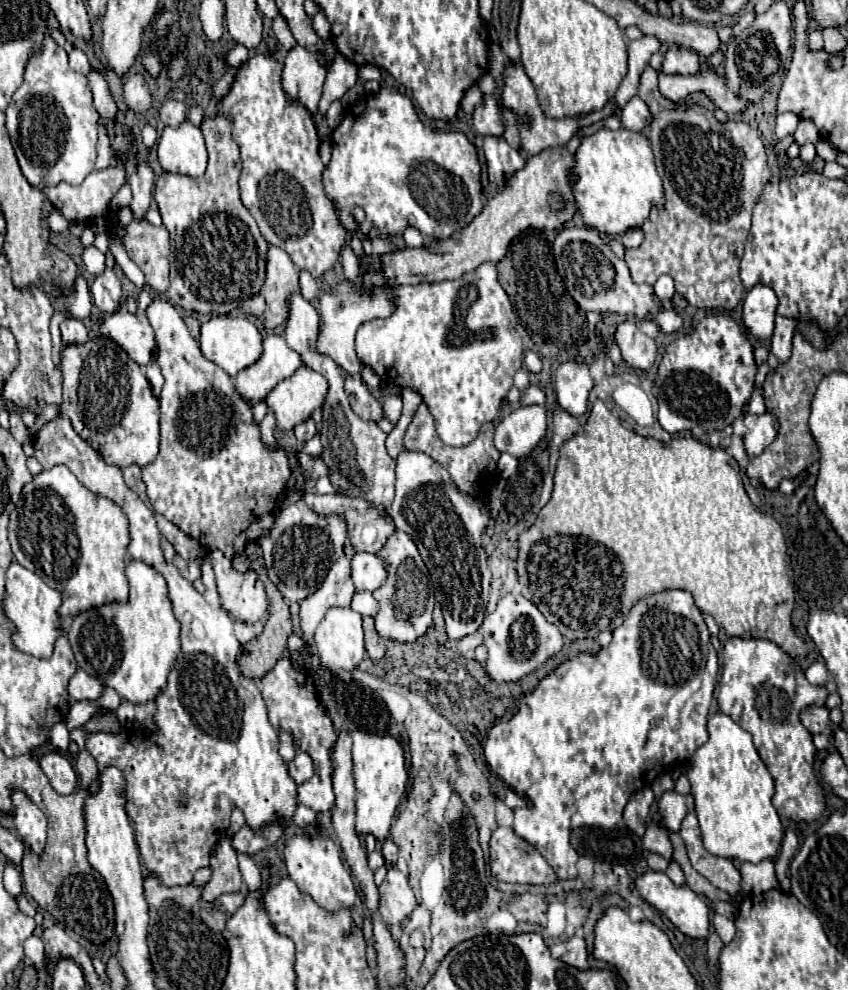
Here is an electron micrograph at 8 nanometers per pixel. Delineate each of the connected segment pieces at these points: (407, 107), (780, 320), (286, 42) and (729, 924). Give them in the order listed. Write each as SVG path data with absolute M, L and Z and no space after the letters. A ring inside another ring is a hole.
M382 88L378 94L374 96L364 96L362 102L356 102L354 106L350 106L350 110L346 112L342 124L334 130L332 134L332 158L330 164L324 168L324 186L326 186L326 194L330 200L338 202L338 212L340 212L340 222L346 230L354 230L360 228L364 234L388 234L388 236L396 236L400 232L404 232L408 226L414 226L422 232L422 236L426 240L446 240L450 238L454 232L460 232L464 226L468 226L480 212L482 212L482 184L480 184L480 164L478 164L478 156L476 156L476 148L474 144L462 134L462 132L436 132L436 130L428 130L424 128L424 124L420 122L412 100L402 96L398 90L388 90ZM354 206L360 206L366 212L366 222L362 222L360 226L354 222L354 218L350 216L350 210Z
M776 316L776 328L772 336L772 354L778 358L778 362L788 360L792 350L792 336L796 332L796 320L788 316Z
M276 16L276 18L274 18L272 30L274 30L278 42L280 42L286 50L290 50L292 46L296 46L296 40L294 40L294 36L292 36L292 32L290 32L290 28L288 28L288 24L286 24L286 20L284 20L282 16Z
M716 914L716 916L714 916L714 926L716 926L716 932L718 932L718 936L722 938L724 946L730 944L732 938L734 938L734 932L736 932L736 930L734 930L734 922L728 920L728 918L724 918L724 916L720 916L720 914Z

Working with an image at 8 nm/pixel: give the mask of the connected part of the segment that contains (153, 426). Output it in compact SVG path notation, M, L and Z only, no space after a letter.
M92 330L84 344L66 344L62 348L62 410L72 420L74 430L90 442L96 450L104 454L110 464L128 466L138 464L146 466L154 462L158 454L158 414L160 402L152 392L152 386L142 372L142 368L108 336L102 336L98 330Z

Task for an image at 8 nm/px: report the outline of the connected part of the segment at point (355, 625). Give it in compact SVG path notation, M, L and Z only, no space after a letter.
M330 608L314 632L314 646L330 670L356 668L366 654L362 616L352 608Z

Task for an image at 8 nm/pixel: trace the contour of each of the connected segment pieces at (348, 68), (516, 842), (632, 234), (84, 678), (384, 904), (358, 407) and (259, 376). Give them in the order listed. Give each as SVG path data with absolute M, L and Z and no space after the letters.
M342 54L336 56L334 64L328 70L328 76L326 76L326 82L324 82L324 94L322 94L322 100L320 100L320 106L318 106L318 110L322 114L326 114L330 104L340 100L344 96L344 92L350 90L350 86L356 84L356 70L358 68L352 62L348 62Z
M504 826L496 828L490 838L490 872L498 880L520 884L552 884L556 880L542 854Z
M628 230L620 240L626 248L638 248L642 244L642 230Z
M82 668L76 670L76 674L70 678L70 686L68 686L68 704L76 704L80 700L98 700L102 696L104 686L88 676Z
M388 868L388 874L378 890L382 918L388 926L400 926L416 908L416 898L408 884L408 876L396 868Z
M346 376L344 390L350 396L352 410L362 418L368 420L368 388L360 376Z
M268 334L264 338L262 358L236 376L236 390L240 390L246 400L264 400L278 382L292 376L302 364L300 354L294 352L282 336Z

